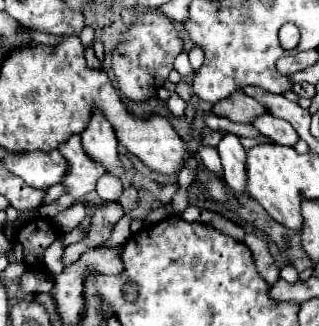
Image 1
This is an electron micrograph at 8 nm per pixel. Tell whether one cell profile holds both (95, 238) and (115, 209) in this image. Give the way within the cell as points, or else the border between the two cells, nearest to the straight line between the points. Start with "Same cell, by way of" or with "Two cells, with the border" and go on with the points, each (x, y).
Same cell, by way of (99, 215)

